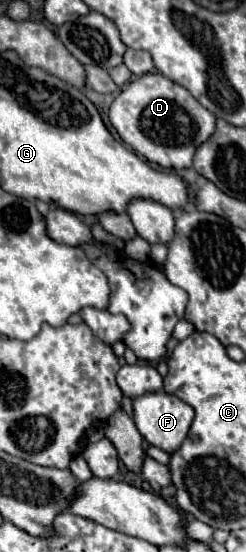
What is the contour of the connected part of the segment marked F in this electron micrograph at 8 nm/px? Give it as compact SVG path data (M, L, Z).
M153 392L153 394L143 394L143 396L135 398L133 400L133 414L135 414L135 426L141 432L141 436L149 444L153 444L169 454L173 454L183 444L183 440L189 434L193 416L195 416L191 406L187 406L183 400L179 400L171 394L165 394L165 392L157 392L157 394Z

